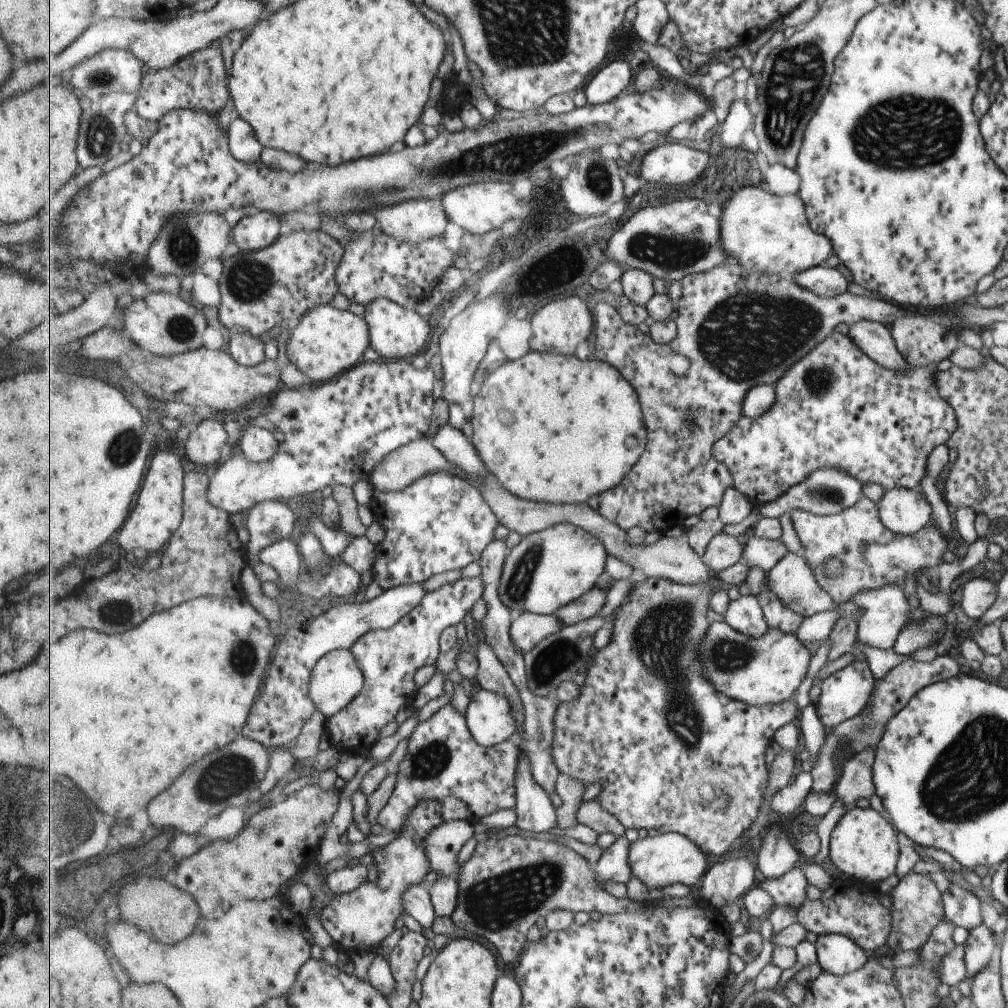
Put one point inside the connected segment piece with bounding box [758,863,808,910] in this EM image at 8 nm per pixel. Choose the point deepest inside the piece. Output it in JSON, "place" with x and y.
{"place":[790,889]}

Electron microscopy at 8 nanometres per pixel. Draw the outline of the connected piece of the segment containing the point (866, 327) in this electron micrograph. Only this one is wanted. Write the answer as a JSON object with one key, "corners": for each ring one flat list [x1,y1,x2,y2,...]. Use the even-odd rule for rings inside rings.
{"corners":[[860,320,850,324,847,334,857,347,884,369,906,373,908,362,897,352,890,330,877,321]]}

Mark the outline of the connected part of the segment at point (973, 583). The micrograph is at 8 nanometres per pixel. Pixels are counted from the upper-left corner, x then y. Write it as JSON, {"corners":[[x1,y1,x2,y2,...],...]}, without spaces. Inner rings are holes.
{"corners":[[972,577,961,588,959,606,967,618,977,620,996,599,996,584,986,577]]}

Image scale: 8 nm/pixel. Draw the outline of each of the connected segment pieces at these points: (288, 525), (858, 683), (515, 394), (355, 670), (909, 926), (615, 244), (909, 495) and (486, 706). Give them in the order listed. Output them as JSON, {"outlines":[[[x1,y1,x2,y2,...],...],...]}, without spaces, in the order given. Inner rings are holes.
{"outlines":[[[263,501,256,504,246,517,249,564,261,563,260,554,273,542,287,538,295,532,299,517,283,501]],[[853,661,851,664,829,674,818,685,820,690,816,713,823,726,834,727,860,713,866,706,874,687,874,678,866,661]],[[530,351,531,354,519,357,519,360,506,361,487,374,486,379,476,388,473,398,472,439,476,451,482,458,487,470,509,491,522,499,537,501,540,503,575,504,586,503,591,496,602,494,618,487,623,479,630,474,631,469,639,462,646,451,648,428,639,400,638,392,630,383,607,361,587,359,579,360,577,356,561,356,561,354]],[[337,649,328,652,315,665,310,682,310,699,318,710,329,718,349,706,366,686,366,676,352,649]],[[910,870,897,881,887,895,890,898,890,906,887,909,890,914,890,931,884,944,887,945,889,954,903,951,919,952,936,924,945,920,939,889,929,878,928,872,918,875]],[[688,198,673,201,658,207,639,209,608,241,607,260,622,265,625,271,641,269,655,278,660,278,666,285,681,282,686,276,710,271,712,268,730,262,720,242,720,217,711,216,703,200]],[[903,487,885,490,876,507,881,524,898,535,910,535,923,528,932,511,919,489]],[[487,689,471,698,465,715,475,740,487,748,508,741,519,730,510,701]]]}

